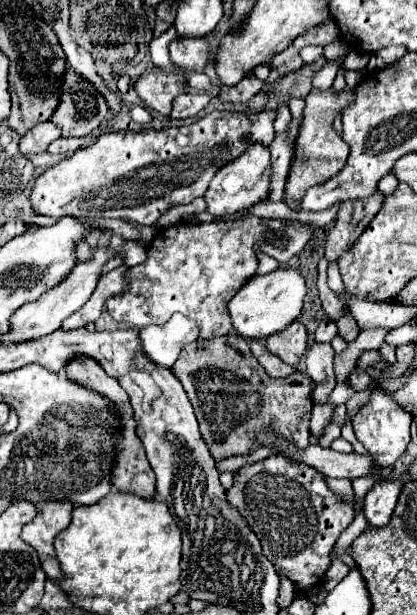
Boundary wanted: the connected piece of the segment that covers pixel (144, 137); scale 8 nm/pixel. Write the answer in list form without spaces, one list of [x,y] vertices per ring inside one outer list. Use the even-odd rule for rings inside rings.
[[[213,111],[207,117],[185,125],[185,127],[169,127],[161,131],[115,131],[101,135],[91,147],[79,149],[77,153],[71,153],[67,159],[63,159],[59,165],[47,169],[41,177],[35,179],[35,185],[31,189],[31,209],[39,215],[47,217],[79,217],[79,219],[127,219],[137,225],[153,227],[157,219],[167,213],[175,205],[187,205],[195,197],[203,197],[209,181],[213,179],[213,173],[237,159],[245,151],[243,135],[251,133],[251,141],[263,143],[269,147],[269,141],[275,137],[273,121],[277,113],[265,111],[257,117],[249,117],[249,127],[245,129],[245,113],[241,111]]]

